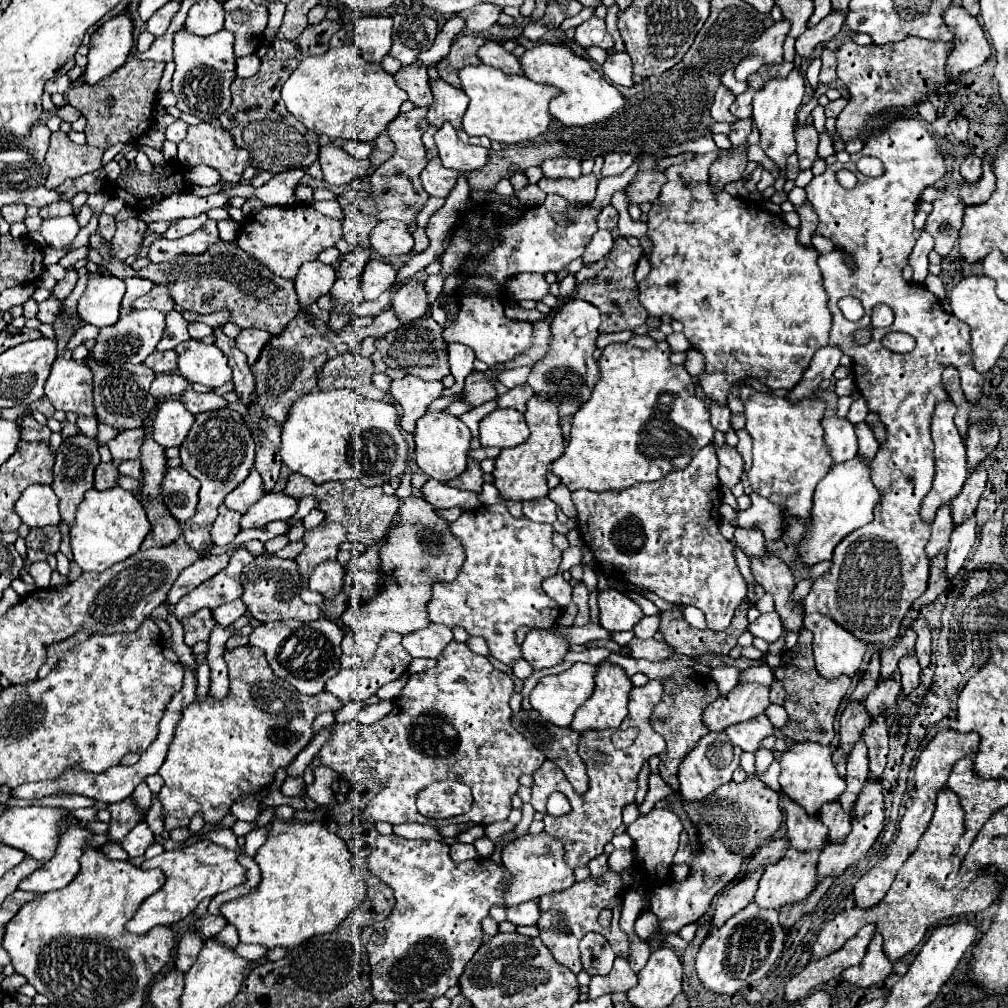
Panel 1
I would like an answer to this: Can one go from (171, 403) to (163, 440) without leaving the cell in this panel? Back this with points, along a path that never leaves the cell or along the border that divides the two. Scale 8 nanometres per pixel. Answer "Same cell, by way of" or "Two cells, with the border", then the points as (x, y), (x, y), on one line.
Same cell, by way of (165, 422)

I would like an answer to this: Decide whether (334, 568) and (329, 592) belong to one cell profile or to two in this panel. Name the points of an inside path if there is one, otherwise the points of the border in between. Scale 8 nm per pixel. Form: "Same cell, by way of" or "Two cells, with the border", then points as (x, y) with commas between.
Same cell, by way of (332, 592)

